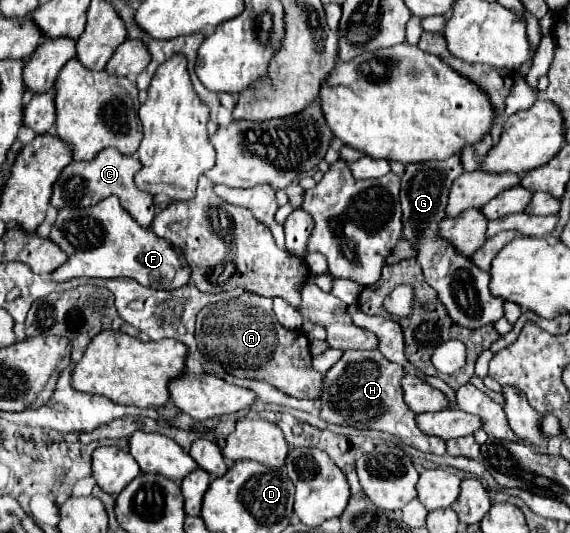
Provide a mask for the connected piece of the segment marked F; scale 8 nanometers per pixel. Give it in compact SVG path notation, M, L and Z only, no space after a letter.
M115 195L93 207L59 209L49 239L67 253L67 261L51 273L55 283L75 277L131 277L141 285L157 289L177 289L189 283L189 265L181 259L177 249L133 221Z

